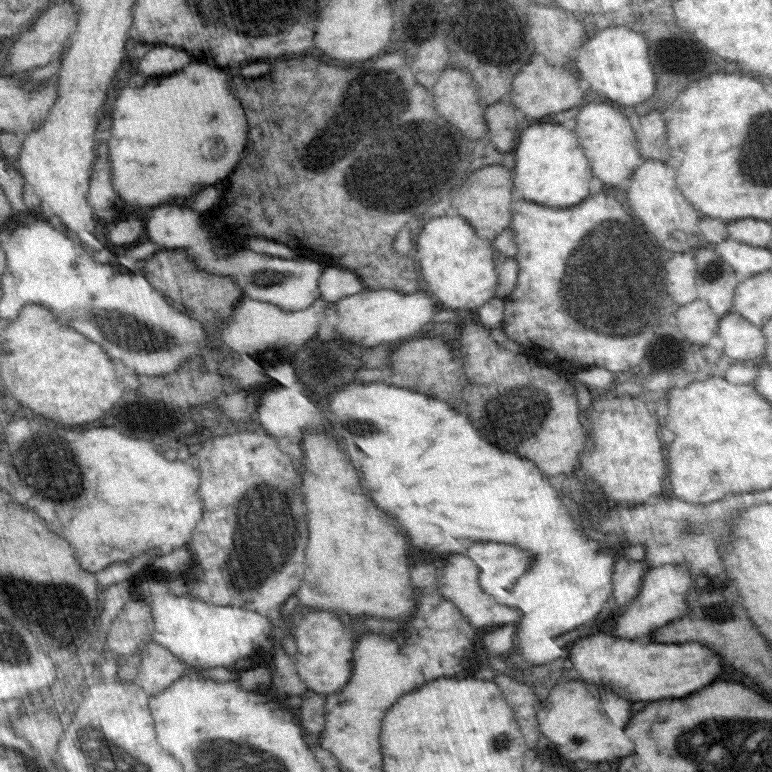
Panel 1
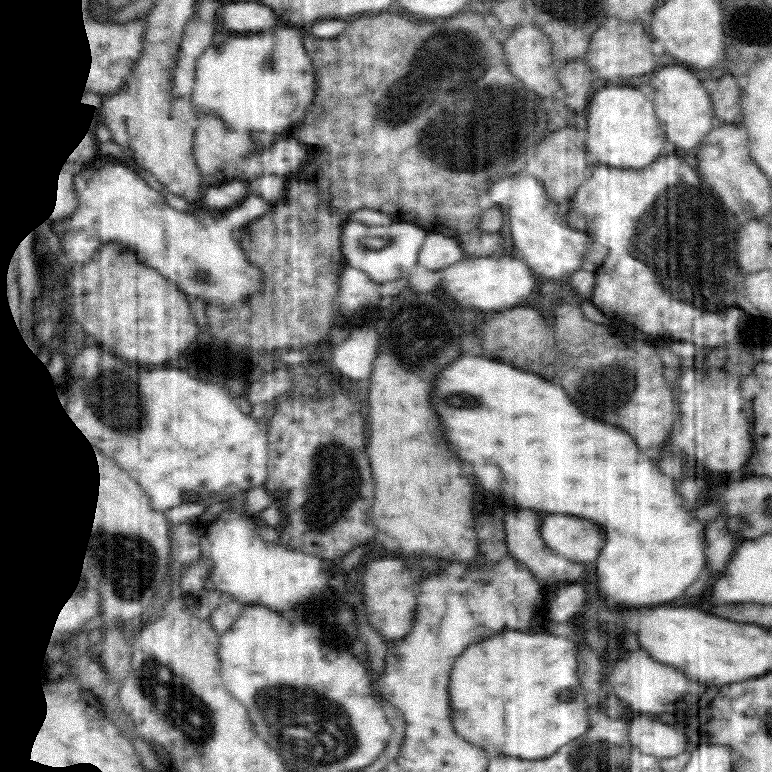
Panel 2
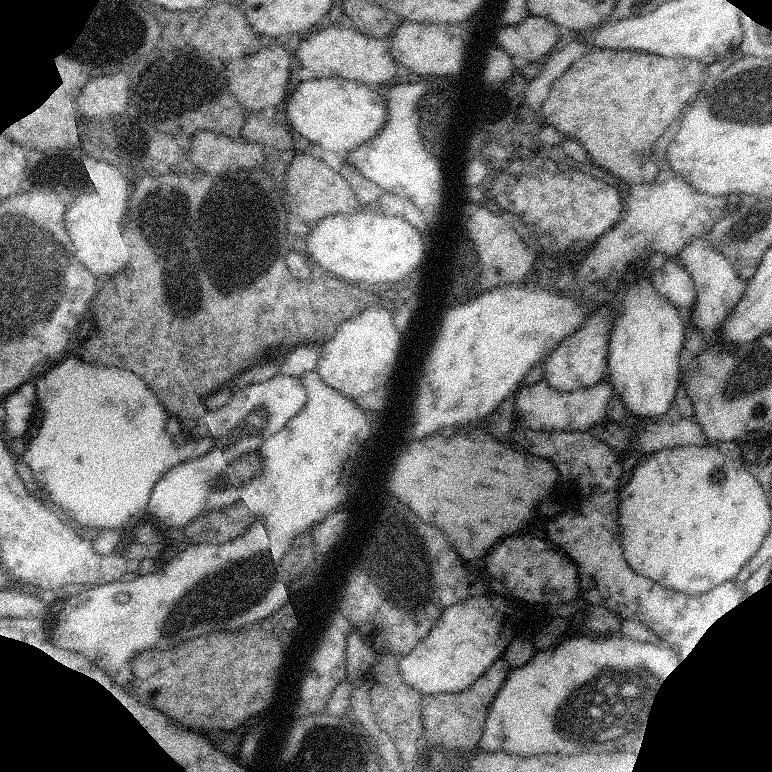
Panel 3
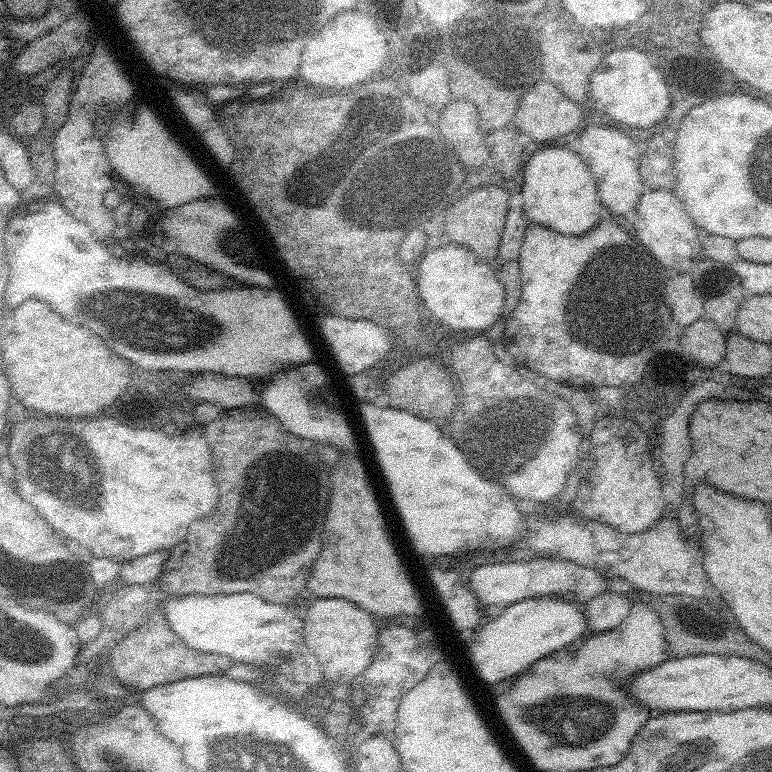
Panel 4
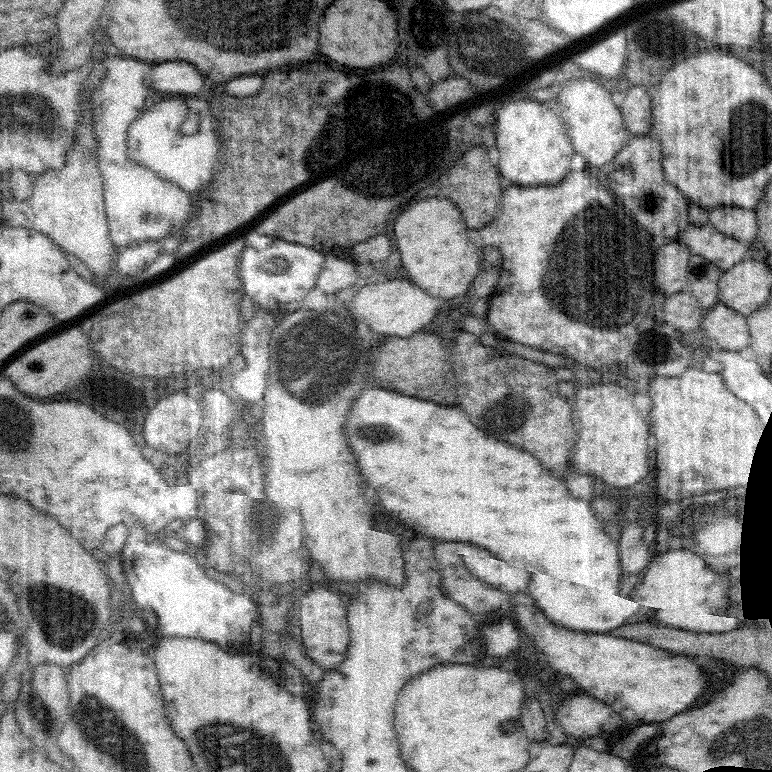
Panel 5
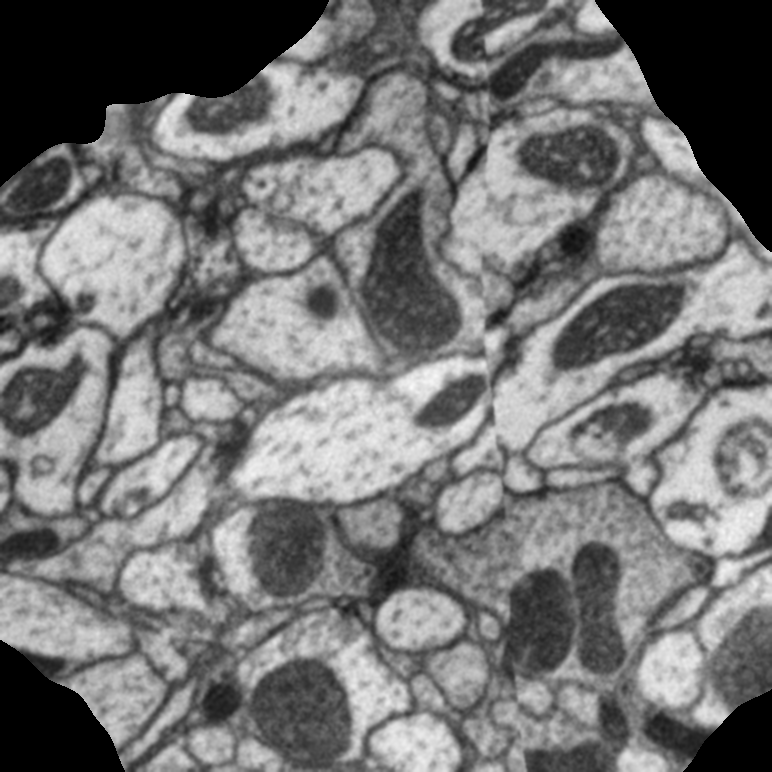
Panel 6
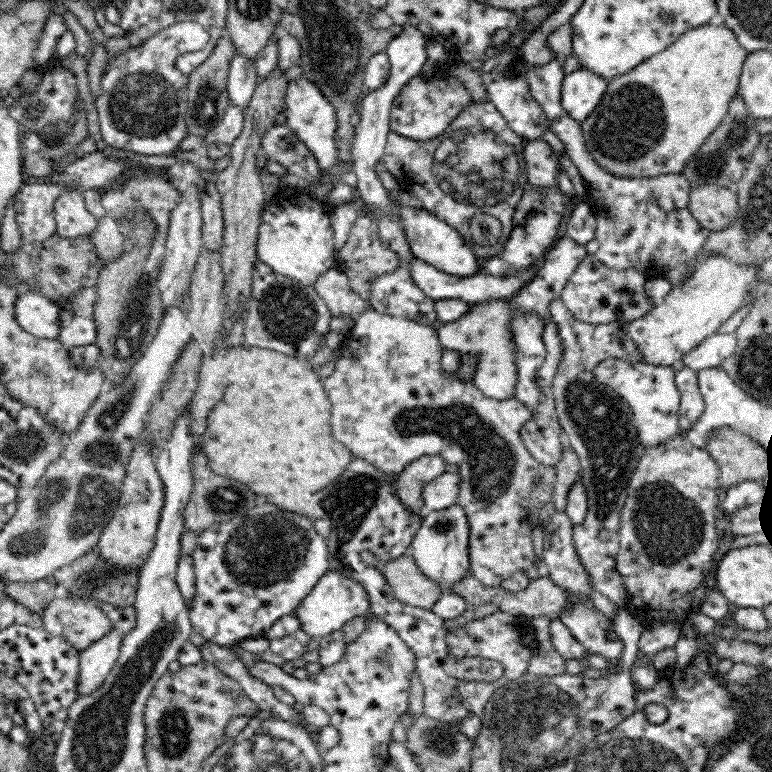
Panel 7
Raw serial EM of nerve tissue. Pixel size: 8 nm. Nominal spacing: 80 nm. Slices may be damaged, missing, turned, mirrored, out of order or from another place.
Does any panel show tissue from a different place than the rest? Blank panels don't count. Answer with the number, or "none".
7

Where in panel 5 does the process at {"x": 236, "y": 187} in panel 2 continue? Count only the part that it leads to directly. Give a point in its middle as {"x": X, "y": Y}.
{"x": 132, "y": 261}

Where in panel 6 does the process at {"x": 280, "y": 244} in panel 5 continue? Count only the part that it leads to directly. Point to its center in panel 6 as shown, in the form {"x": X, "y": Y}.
{"x": 625, "y": 425}

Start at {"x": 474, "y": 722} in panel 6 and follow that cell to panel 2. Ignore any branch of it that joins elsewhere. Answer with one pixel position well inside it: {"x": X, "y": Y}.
{"x": 576, "y": 76}

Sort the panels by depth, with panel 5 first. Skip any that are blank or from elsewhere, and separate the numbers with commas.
5, 2, 1, 3, 4, 6

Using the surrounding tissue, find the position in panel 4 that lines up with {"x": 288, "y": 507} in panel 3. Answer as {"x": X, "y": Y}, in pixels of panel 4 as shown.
{"x": 229, "y": 342}

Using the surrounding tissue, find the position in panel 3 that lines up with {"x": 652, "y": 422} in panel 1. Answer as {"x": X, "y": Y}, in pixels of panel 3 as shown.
{"x": 544, "y": 159}

